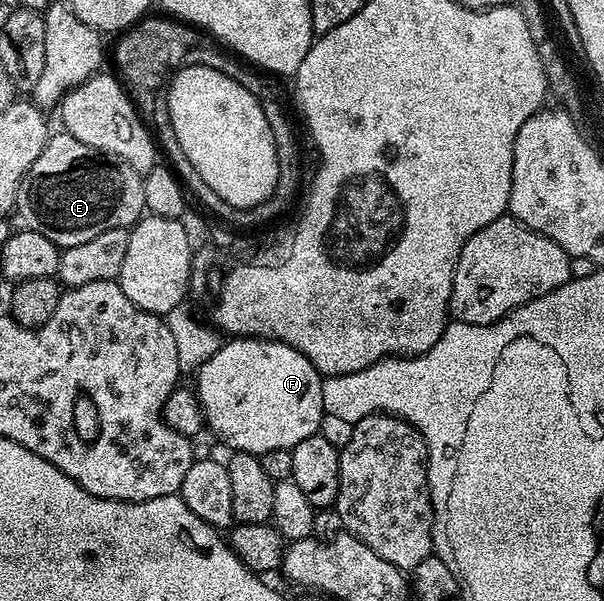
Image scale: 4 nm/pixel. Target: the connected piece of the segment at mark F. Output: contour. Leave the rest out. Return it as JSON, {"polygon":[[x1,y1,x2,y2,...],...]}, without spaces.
{"polygon":[[232,337,227,341,221,342,214,354,200,364,199,371,195,372,194,390,196,396,200,399,200,407,204,410,204,421,207,430,213,431,216,435,221,435,226,442,232,446,233,452,245,451,254,456,262,456,270,453,270,449,291,449,298,445,298,441,306,441,306,437,317,434,320,429,320,422,324,416,324,406,322,405,322,385,324,379,320,370,306,358,302,353,298,353,298,349,294,349,285,343,278,343,275,339,258,339,255,337]]}

